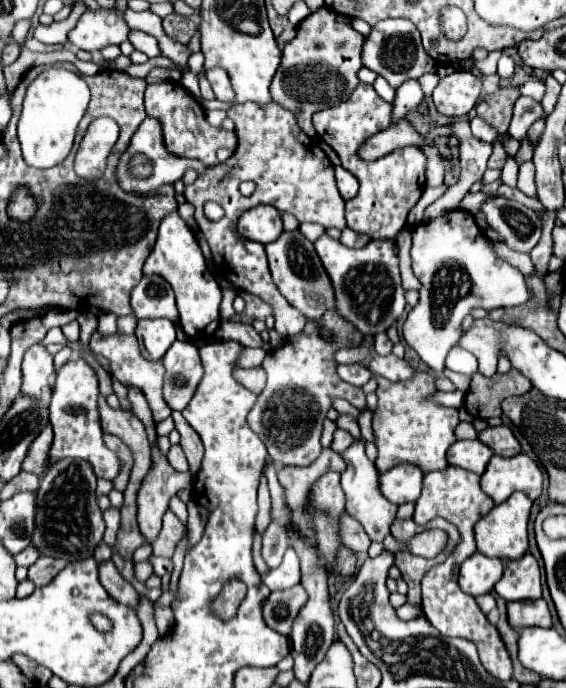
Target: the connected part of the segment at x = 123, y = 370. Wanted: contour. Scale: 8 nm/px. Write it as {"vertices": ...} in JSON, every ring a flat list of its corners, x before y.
{"vertices":[[95,331,95,333,91,335,89,345,91,345,91,349,93,349,95,353,105,355,105,357,111,361,113,375,115,375,125,387,135,387,135,389,139,389,139,391,145,395,145,399,147,399,147,403,149,403,149,407,151,407,151,411,153,411,153,421,155,421,155,423,159,423,159,421,163,421,165,417,171,415,171,411,169,411,169,407,167,407,167,403,165,403,165,399,163,399,163,395,161,395,161,383,163,383,163,375,165,375,163,363,161,363,161,361,155,363,155,361,143,359,141,353,139,353,135,335,115,333,115,335,101,337,101,333]]}

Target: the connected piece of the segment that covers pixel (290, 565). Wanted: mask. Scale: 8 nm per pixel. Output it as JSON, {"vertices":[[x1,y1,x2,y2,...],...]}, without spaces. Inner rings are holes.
{"vertices":[[287,549,283,561,279,567,261,573,261,581,271,589,271,591,281,591,281,589,289,589,293,585,297,585,301,579,299,573,299,559,295,549]]}

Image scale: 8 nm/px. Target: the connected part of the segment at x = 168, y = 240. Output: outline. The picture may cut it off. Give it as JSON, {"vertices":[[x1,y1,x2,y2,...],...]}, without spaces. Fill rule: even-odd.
{"vertices":[[171,213,163,219,159,227,157,243,143,265,143,275,159,275,175,291,177,309,179,309,179,323,187,337,199,337,207,325,211,325,211,335,219,327,219,303,221,303,221,287,215,277,209,273,207,261,197,245,193,231,187,223,177,215]]}

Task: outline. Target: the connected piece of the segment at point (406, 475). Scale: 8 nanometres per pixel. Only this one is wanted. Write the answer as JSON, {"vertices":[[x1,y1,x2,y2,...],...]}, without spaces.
{"vertices":[[409,463,397,465,387,473,381,473,381,491,383,495,395,503,415,503,421,495,423,487,423,473,419,467,413,467]]}

